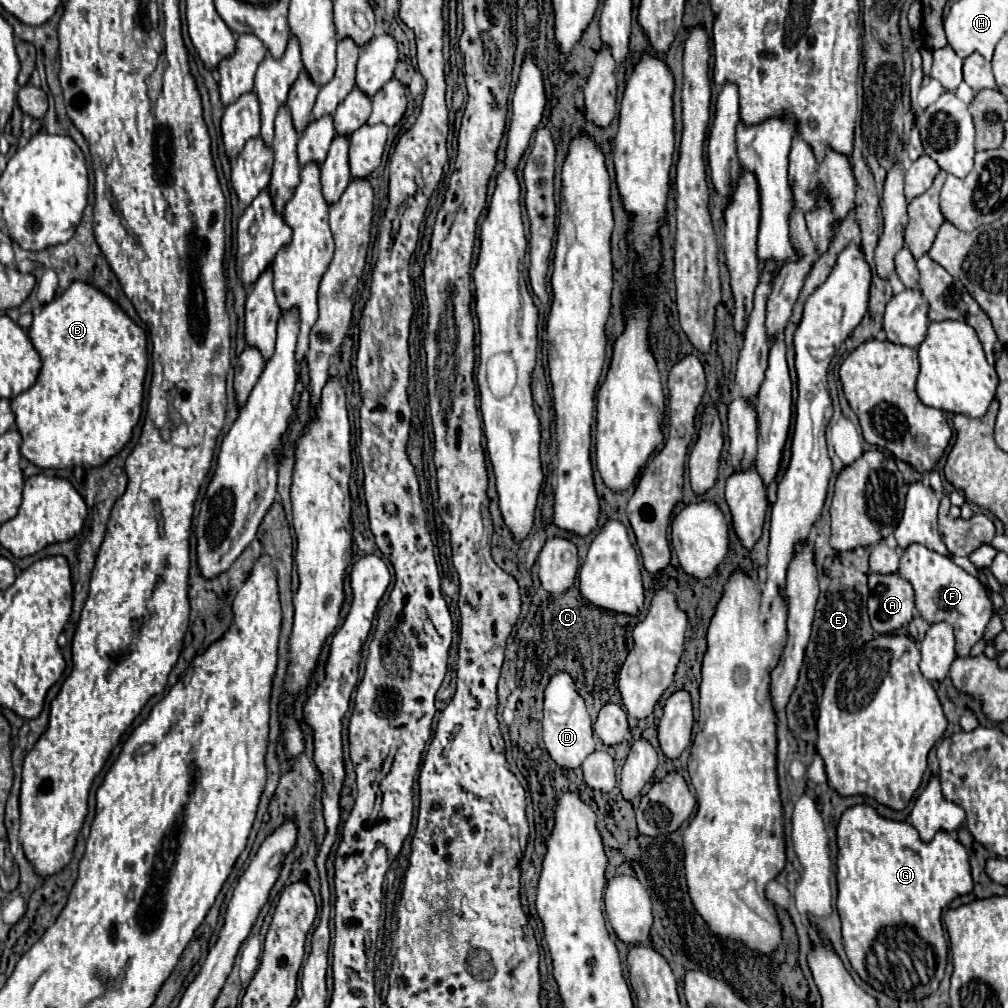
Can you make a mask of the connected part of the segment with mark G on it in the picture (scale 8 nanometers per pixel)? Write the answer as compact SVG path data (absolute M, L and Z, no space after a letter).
M857 804L857 806L849 808L841 816L839 826L837 826L837 846L839 846L839 854L837 854L837 886L839 886L837 912L839 912L839 918L841 918L841 932L843 932L845 952L847 952L847 958L851 962L853 970L867 984L871 984L875 990L881 990L881 992L885 992L887 996L891 996L895 1000L923 1000L925 996L933 994L937 990L941 978L943 978L943 972L945 972L948 963L949 948L943 925L941 925L941 912L953 898L963 896L963 894L973 890L973 880L971 880L971 870L969 870L969 856L967 856L965 846L945 830L939 830L931 842L923 842L919 838L917 830L911 824L887 820L887 818L879 816L879 812L875 808L871 808L869 804Z

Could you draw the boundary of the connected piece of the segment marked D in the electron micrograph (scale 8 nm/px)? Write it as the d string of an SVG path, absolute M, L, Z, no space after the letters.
M555 672L545 686L545 708L543 708L543 742L549 756L561 768L579 768L583 760L595 750L591 734L591 718L587 714L583 698L577 694L573 678L567 672Z

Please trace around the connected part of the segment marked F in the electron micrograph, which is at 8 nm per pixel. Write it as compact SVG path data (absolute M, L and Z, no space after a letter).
M911 544L905 548L899 562L899 576L909 580L915 590L915 608L929 622L945 620L955 630L955 652L957 656L967 656L977 640L983 638L987 622L993 616L993 606L981 586L981 582L959 568L953 560L943 554L937 554L921 544Z

